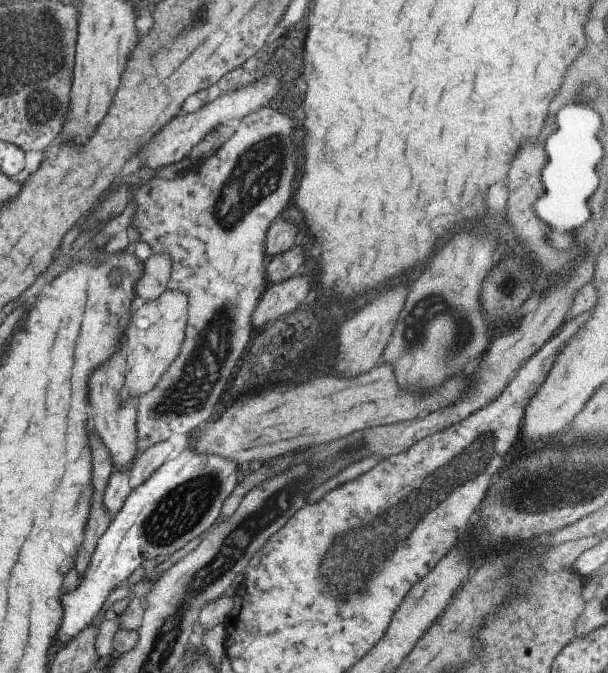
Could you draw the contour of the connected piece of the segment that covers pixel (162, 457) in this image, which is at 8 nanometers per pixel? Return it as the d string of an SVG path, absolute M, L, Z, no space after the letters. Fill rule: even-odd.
M167 439L162 443L147 447L135 460L132 466L128 485L135 490L142 485L173 454L173 443Z

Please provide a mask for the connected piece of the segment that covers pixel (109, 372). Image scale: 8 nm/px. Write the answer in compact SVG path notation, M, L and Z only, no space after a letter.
M119 346L115 350L115 354L111 354L111 358L107 362L103 362L103 366L99 366L99 370L93 370L91 378L87 380L89 382L87 384L87 396L89 396L89 404L93 408L91 410L93 412L93 426L95 426L97 434L101 436L105 448L113 456L115 468L120 471L128 469L130 462L135 460L136 443L135 407L131 402L127 402L123 408L117 408L117 390L119 390L119 384L125 378L123 374L125 374L125 346Z

